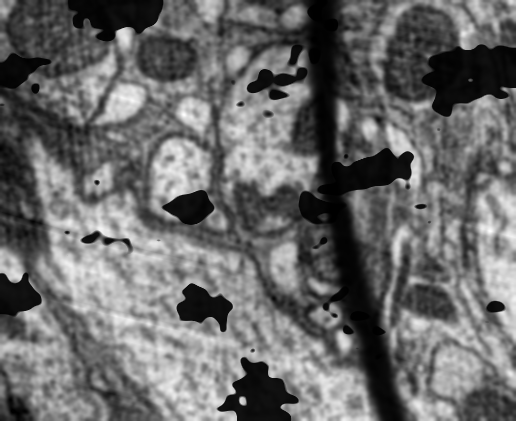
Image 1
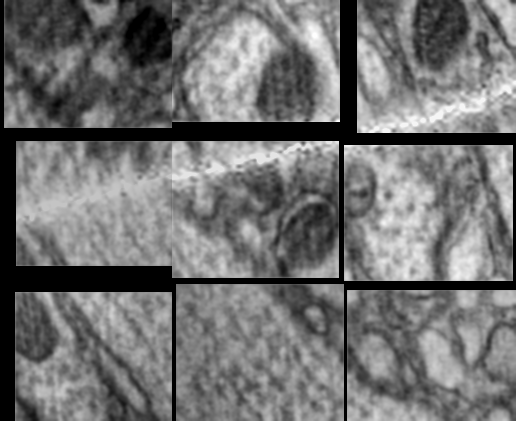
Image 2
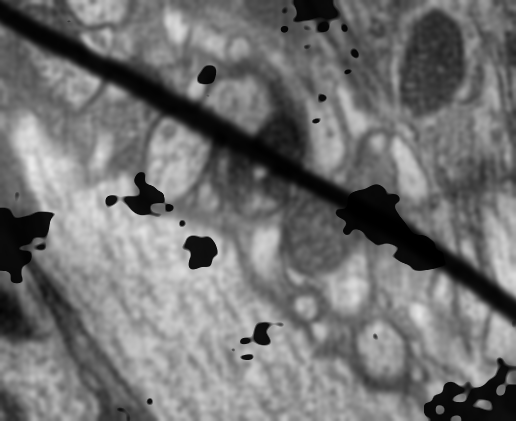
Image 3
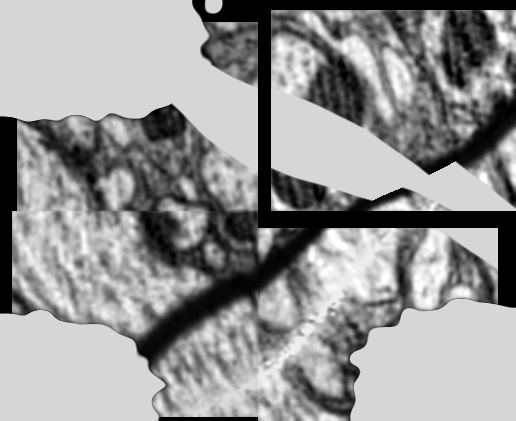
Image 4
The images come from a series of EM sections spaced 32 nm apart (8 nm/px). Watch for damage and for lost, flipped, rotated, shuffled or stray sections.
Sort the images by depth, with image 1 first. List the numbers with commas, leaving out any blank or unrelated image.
1, 3, 2, 4

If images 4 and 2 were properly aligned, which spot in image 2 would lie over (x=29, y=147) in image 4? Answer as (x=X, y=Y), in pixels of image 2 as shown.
(x=10, y=91)

